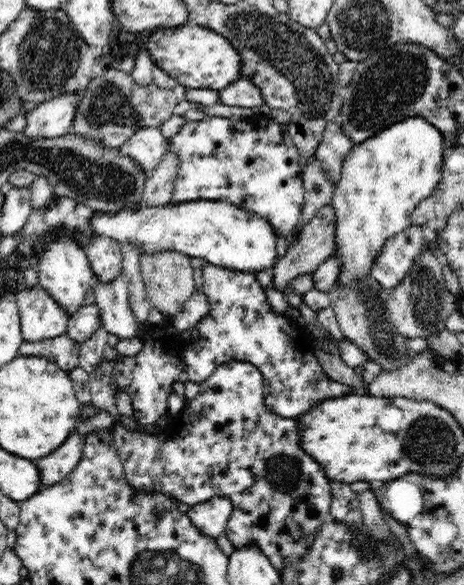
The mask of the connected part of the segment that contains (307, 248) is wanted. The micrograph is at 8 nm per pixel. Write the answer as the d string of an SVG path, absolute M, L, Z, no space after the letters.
M326 205L318 211L318 214L305 224L298 236L298 240L290 245L285 253L274 261L269 268L271 274L271 288L284 291L287 284L290 284L297 276L304 276L313 273L320 264L331 258L333 248L335 247L333 228L336 224L336 215L334 215L331 205Z

